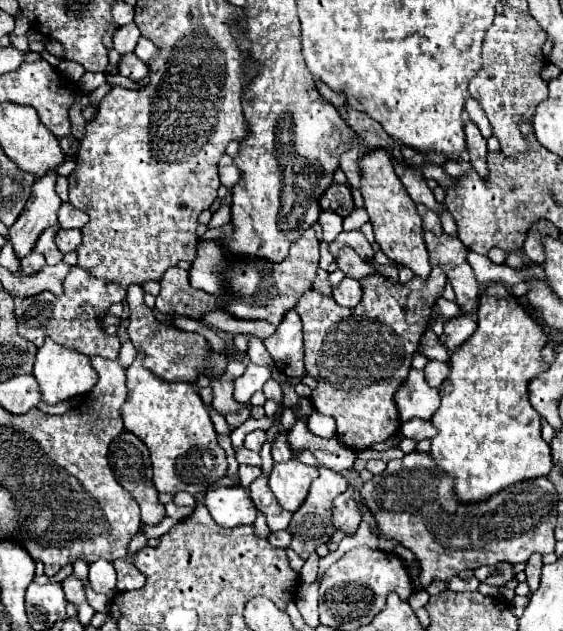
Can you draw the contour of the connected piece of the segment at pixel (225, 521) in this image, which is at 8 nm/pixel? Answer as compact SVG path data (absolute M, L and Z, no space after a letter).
M242 486L210 490L204 502L216 524L224 528L254 524L256 520L256 506Z

